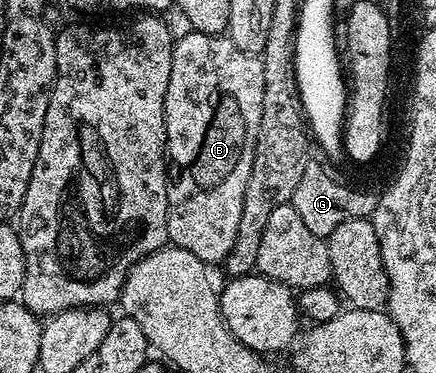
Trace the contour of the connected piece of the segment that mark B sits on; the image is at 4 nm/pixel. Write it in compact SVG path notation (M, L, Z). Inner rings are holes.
M187 30L186 35L179 34L172 53L172 73L168 77L168 93L166 94L166 153L168 156L168 213L166 214L166 238L180 249L188 249L200 257L207 265L225 264L228 253L236 241L236 233L240 229L240 213L244 209L244 189L248 189L248 173L252 173L254 164L254 146L258 140L260 129L260 109L264 105L264 65L257 55L249 55L236 45L225 34L209 35L199 31Z

